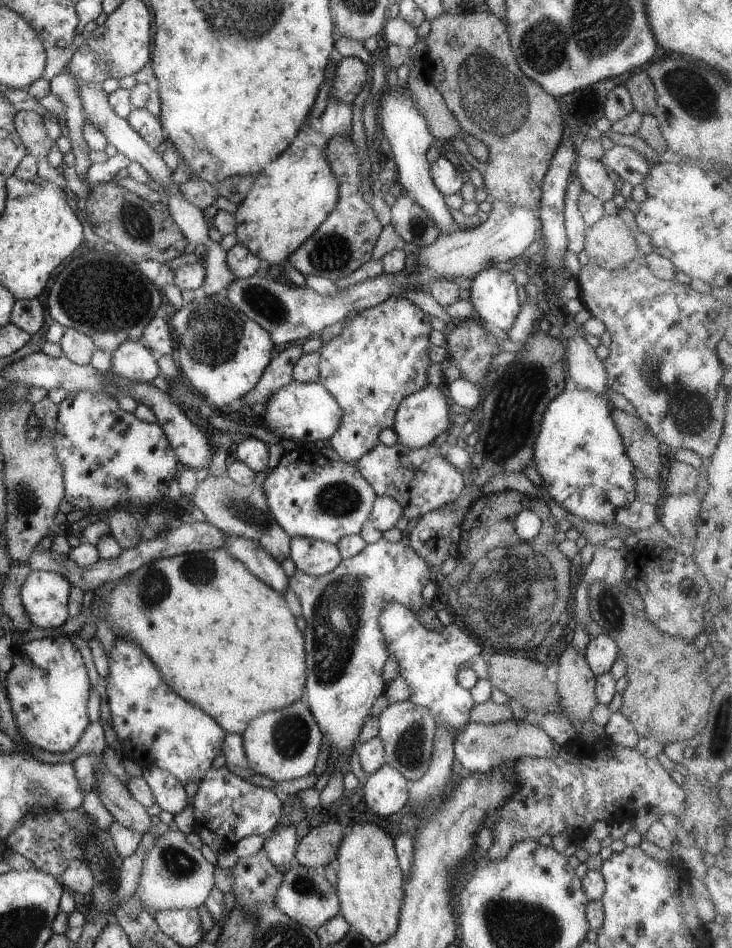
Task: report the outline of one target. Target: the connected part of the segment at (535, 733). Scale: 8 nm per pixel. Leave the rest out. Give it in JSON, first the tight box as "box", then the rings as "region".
{"box":[453,719,561,774],"region":[[[514,719],[497,724],[470,723],[462,734],[453,740],[454,758],[472,774],[488,774],[504,762],[514,762],[520,757],[540,757],[550,759],[559,753],[561,746],[556,744],[540,727],[527,721]]]}

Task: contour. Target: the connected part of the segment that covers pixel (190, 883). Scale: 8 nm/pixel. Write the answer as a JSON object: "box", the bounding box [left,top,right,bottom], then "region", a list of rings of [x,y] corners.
{"box":[136,830,214,913],"region":[[[168,830],[162,834],[154,848],[144,856],[144,870],[136,895],[150,913],[158,910],[198,909],[206,904],[214,884],[214,864],[204,858],[201,850],[188,844],[186,834],[178,830]]]}

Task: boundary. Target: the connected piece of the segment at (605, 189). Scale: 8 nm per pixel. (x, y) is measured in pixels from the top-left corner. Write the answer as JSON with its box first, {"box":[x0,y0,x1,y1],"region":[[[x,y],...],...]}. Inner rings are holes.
{"box":[576,157,616,203],"region":[[[580,157],[577,162],[576,174],[579,176],[583,190],[599,198],[603,203],[612,201],[614,194],[616,194],[614,176],[603,162]]]}

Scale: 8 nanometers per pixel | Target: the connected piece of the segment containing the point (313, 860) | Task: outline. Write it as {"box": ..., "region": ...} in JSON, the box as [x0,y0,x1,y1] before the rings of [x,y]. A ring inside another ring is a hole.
{"box":[296,824,344,870],"region":[[[322,824],[310,830],[296,848],[297,864],[314,870],[330,864],[335,866],[338,846],[344,836],[340,824]]]}

